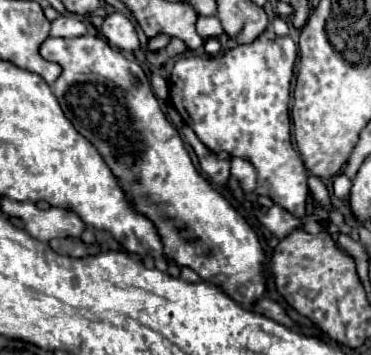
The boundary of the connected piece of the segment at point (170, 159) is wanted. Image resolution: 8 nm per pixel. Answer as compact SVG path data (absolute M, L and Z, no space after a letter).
M92 35L68 39L68 43L66 39L48 37L40 45L40 55L62 67L62 75L52 85L52 89L62 105L64 115L72 121L76 131L90 139L100 151L112 173L118 177L134 209L156 225L162 237L166 259L180 267L194 269L204 281L220 287L236 303L250 309L266 293L266 277L262 265L264 251L260 247L260 241L252 227L244 221L244 217L230 205L230 201L196 171L188 151L184 149L182 137L160 111L144 69L138 63L128 61L118 49L110 47L100 37Z

